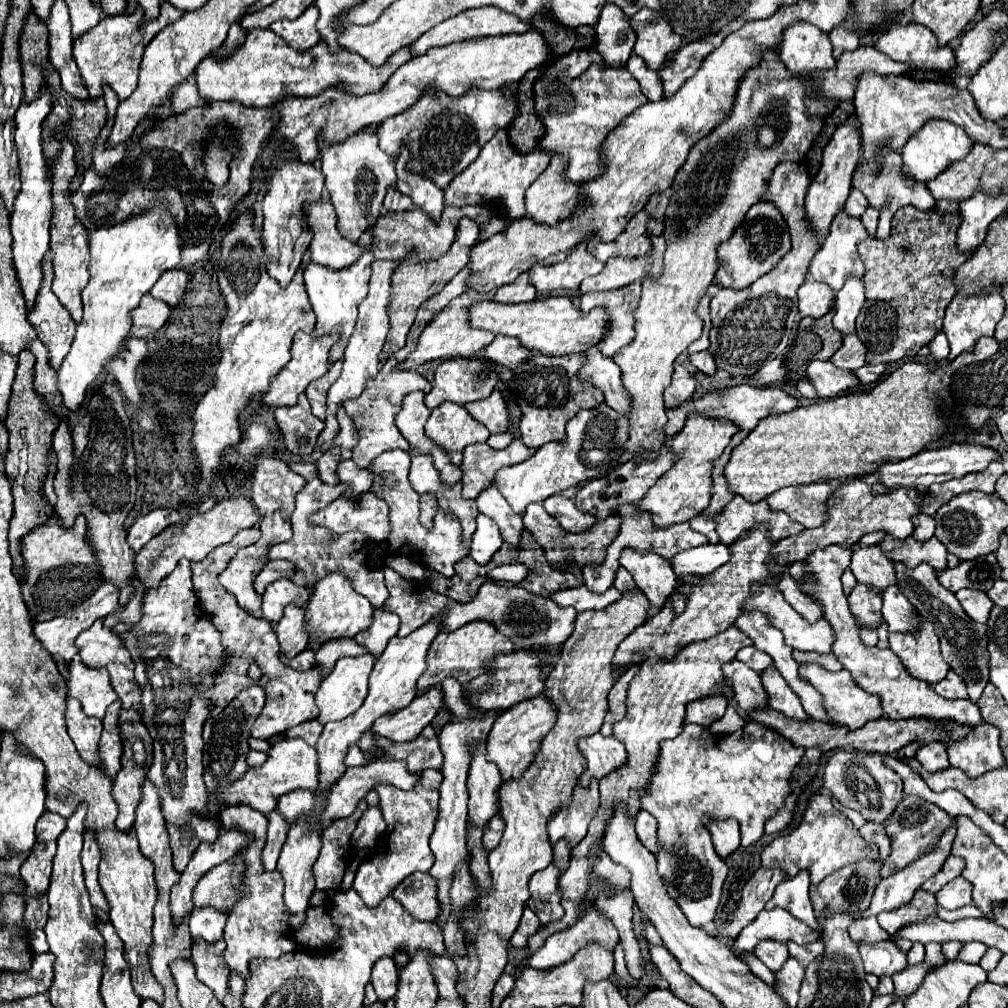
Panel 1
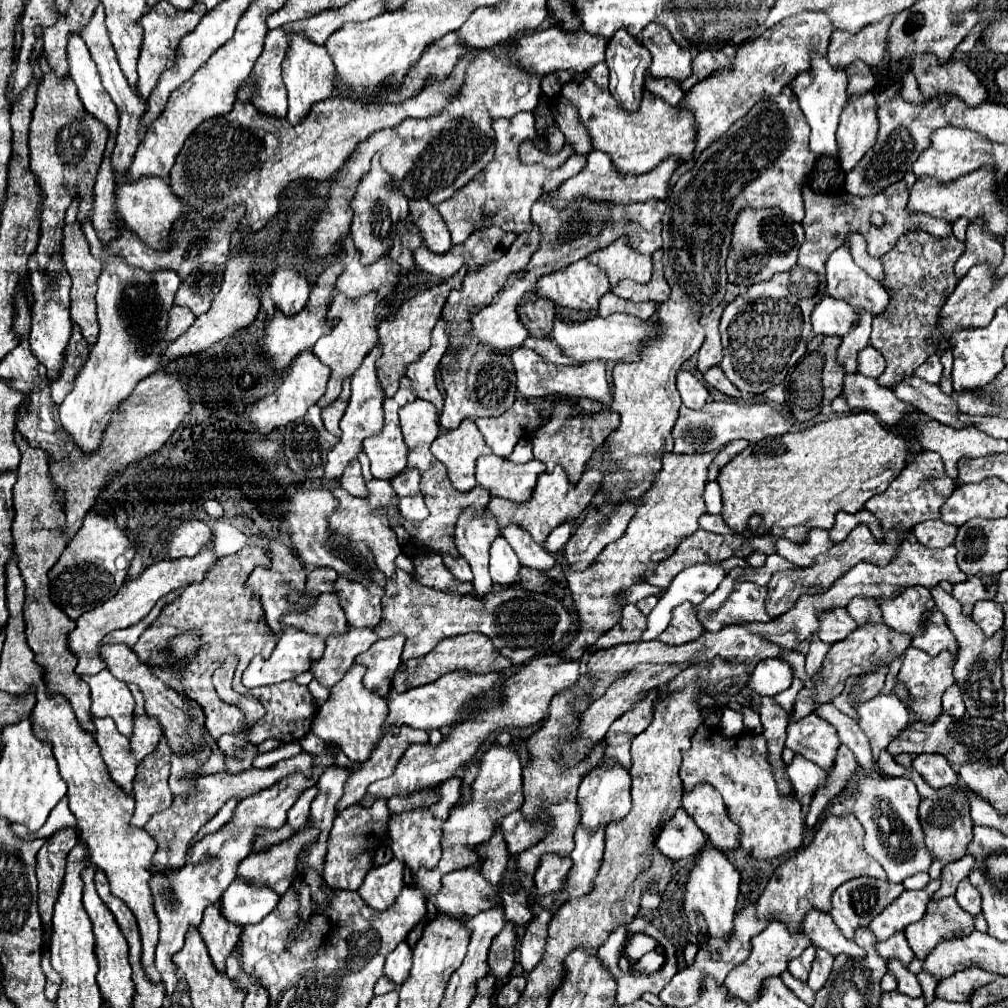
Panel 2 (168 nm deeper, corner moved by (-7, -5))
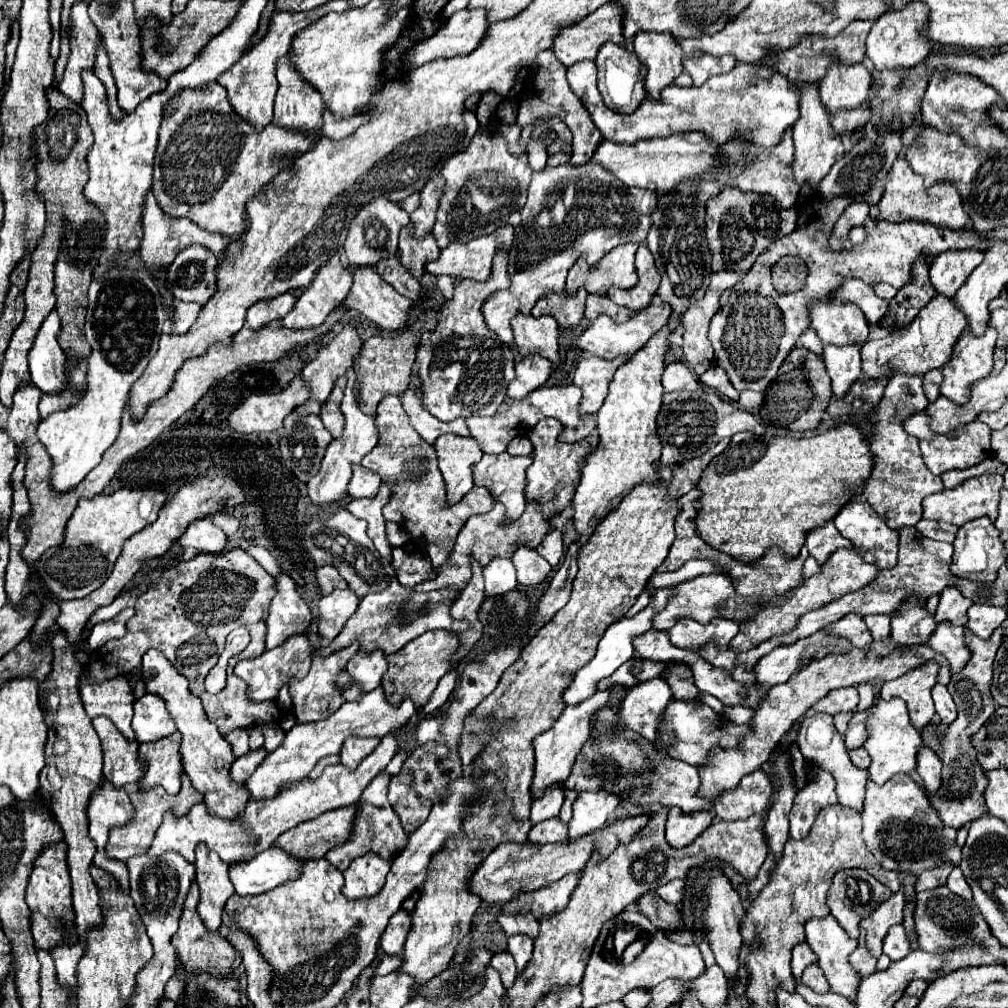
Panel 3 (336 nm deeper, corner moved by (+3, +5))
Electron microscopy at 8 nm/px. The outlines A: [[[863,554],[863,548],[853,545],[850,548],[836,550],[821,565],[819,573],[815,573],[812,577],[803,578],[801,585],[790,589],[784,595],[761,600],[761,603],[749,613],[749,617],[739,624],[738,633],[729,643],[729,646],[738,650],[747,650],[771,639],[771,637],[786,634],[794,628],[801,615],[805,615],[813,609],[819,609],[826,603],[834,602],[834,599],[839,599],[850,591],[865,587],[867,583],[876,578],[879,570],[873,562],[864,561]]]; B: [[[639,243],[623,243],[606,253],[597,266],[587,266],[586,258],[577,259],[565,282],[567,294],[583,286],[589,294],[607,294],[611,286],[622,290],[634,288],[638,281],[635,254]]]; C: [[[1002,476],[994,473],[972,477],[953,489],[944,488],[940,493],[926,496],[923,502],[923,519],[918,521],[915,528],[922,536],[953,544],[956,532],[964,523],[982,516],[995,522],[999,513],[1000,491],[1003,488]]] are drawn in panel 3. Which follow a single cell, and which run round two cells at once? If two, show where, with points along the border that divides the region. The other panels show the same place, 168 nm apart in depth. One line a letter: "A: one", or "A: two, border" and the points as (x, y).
A: one
B: one
C: two, border (923, 518), (942, 520), (954, 524), (958, 528)

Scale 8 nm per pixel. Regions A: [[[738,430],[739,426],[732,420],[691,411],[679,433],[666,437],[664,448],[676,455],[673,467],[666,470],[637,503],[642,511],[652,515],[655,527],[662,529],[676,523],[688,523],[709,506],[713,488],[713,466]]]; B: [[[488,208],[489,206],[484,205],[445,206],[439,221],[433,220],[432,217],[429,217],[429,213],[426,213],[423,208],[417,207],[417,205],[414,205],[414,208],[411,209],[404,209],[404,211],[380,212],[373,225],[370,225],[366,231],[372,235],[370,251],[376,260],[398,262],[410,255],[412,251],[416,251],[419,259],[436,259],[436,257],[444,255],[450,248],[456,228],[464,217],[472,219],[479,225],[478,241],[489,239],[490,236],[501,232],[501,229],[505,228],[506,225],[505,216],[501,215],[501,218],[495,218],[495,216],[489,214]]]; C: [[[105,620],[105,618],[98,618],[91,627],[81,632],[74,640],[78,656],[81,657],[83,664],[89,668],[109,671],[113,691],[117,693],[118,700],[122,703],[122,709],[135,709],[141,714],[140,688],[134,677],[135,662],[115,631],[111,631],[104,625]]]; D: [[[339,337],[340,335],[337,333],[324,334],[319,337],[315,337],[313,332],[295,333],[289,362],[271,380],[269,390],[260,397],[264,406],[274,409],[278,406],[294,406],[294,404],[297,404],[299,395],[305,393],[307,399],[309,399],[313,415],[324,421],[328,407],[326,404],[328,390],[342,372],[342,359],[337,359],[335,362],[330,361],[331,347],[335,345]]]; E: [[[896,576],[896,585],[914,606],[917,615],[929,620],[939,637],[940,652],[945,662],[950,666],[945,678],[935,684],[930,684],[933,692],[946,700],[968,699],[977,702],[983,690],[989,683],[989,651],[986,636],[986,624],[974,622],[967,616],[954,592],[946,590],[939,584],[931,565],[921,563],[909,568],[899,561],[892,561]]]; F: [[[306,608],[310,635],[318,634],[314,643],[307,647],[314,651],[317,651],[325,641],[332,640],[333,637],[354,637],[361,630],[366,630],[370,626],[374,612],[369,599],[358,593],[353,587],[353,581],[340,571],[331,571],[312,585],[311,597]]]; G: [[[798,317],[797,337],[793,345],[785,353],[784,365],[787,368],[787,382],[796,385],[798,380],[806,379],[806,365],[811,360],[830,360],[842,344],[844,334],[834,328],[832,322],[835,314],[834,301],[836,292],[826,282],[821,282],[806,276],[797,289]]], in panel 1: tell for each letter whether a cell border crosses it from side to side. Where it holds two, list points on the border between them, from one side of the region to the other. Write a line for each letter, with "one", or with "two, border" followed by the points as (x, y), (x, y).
A: one
B: one
C: one
D: two, border (332, 362), (325, 373), (313, 379), (306, 386), (305, 392)
E: two, border (950, 668), (962, 679), (968, 698)
F: one
G: two, border (832, 307), (820, 317), (809, 317), (799, 320)

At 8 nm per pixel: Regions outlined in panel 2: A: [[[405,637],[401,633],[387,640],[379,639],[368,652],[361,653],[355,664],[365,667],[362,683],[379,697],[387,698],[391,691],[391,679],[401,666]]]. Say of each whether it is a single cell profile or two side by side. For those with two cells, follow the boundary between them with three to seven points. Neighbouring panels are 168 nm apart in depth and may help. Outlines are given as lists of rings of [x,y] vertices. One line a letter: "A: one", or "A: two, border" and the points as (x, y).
A: one

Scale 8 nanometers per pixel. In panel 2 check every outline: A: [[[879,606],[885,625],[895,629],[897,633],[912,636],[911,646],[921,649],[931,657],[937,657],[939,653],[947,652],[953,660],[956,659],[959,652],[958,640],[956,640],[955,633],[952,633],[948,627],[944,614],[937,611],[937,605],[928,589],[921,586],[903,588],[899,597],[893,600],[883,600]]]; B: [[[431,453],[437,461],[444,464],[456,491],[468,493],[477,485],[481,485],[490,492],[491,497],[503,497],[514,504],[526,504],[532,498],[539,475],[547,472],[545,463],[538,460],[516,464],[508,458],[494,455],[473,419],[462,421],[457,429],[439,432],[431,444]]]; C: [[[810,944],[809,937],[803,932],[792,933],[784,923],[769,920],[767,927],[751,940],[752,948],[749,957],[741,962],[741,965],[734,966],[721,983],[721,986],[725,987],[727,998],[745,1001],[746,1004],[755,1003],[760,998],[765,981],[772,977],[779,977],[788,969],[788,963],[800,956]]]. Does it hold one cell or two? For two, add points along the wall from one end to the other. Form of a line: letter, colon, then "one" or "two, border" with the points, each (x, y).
A: two, border (936, 610), (929, 611), (925, 615), (926, 620), (923, 633), (913, 638)
B: two, border (492, 454), (481, 455), (475, 461), (474, 478), (477, 484)
C: one

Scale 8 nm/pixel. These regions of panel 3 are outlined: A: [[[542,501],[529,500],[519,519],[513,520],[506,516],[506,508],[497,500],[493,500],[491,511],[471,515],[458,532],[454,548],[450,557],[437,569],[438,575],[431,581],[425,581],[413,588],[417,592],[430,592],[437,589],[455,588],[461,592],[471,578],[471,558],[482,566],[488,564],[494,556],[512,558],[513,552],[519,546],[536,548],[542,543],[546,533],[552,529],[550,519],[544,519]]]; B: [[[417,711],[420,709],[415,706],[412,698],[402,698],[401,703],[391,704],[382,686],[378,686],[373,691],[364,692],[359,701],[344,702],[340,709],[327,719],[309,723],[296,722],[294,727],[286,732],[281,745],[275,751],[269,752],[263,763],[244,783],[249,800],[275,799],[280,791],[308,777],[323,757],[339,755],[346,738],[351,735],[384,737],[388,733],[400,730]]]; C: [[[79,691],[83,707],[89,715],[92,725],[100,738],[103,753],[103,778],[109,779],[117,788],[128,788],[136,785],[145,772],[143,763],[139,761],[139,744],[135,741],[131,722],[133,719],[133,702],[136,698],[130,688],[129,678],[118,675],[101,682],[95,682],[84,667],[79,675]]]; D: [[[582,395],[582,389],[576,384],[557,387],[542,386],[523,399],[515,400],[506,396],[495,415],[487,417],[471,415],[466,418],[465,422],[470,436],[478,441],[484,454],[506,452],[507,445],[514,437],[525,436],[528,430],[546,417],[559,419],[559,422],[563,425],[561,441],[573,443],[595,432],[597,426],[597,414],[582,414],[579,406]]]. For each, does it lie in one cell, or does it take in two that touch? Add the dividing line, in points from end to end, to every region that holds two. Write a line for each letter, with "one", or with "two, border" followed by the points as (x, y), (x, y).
A: one
B: one
C: two, border (91, 720), (96, 716), (104, 715), (121, 734), (134, 740)
D: one

